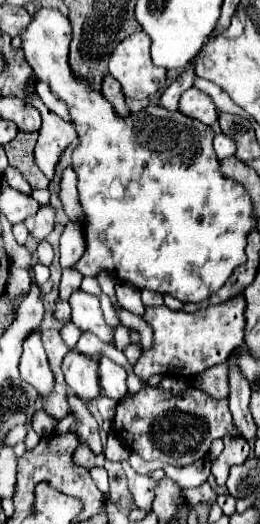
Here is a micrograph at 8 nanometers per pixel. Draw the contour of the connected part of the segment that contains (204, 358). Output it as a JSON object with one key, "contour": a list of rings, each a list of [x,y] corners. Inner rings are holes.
{"contour":[[[232,297],[226,303],[210,305],[206,309],[186,313],[186,311],[172,311],[166,305],[162,307],[146,307],[142,319],[152,327],[154,339],[152,347],[142,353],[138,359],[136,371],[142,377],[152,377],[156,373],[168,375],[168,377],[184,377],[192,379],[198,373],[206,371],[208,367],[226,363],[232,351],[244,345],[244,297]]]}

